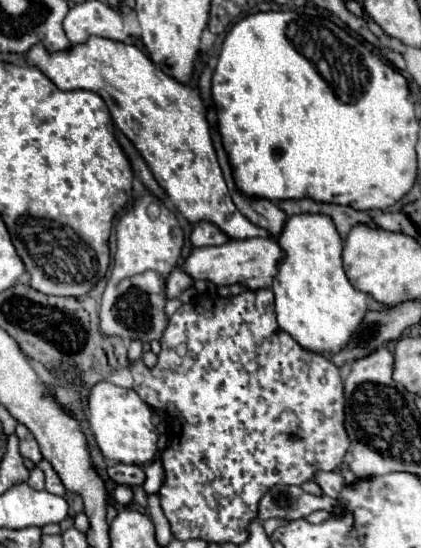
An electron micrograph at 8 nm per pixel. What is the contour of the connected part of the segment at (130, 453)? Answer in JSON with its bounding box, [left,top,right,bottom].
[89,381,157,465]

